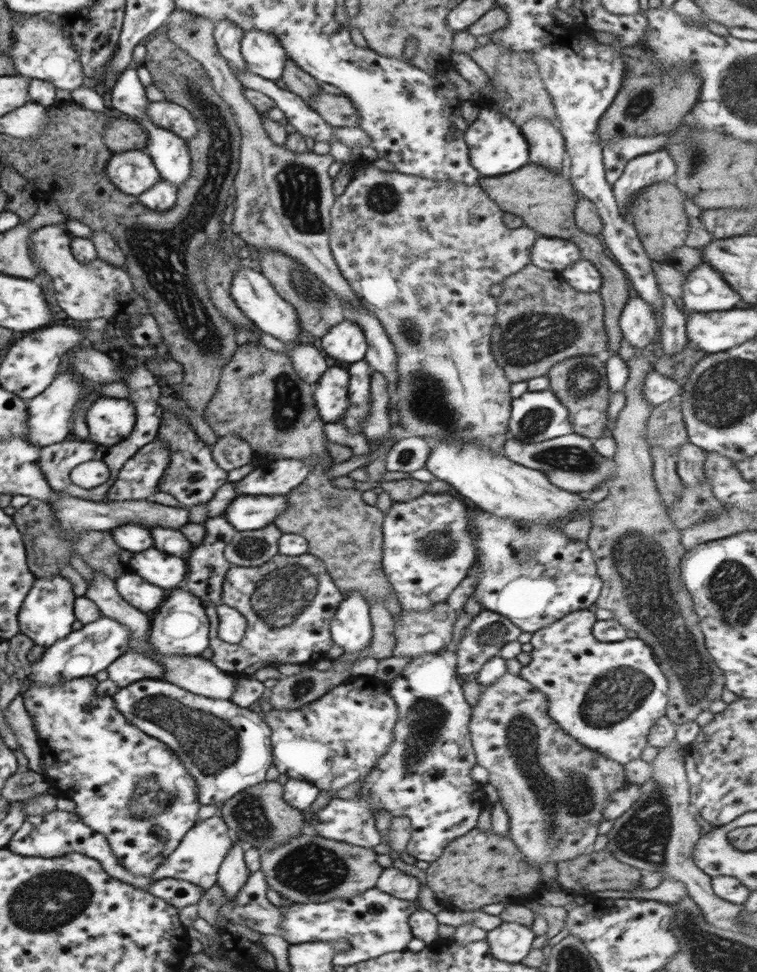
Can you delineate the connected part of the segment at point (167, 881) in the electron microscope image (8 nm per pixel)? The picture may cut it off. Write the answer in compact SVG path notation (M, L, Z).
M165 878L156 882L148 881L148 886L148 892L174 905L179 910L190 904L192 906L198 904L205 893L204 889L191 882L174 878Z

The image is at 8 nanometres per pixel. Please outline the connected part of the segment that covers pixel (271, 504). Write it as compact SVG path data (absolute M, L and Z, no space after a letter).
M240 495L223 515L236 531L248 531L269 526L285 511L286 495Z

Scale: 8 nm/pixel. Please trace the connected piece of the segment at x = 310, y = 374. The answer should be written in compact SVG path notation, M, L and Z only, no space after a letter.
M299 341L298 345L291 350L289 358L296 374L308 384L317 383L329 367L324 352L312 343L301 343Z

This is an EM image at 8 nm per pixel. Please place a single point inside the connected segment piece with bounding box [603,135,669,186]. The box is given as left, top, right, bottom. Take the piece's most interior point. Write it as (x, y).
(617, 152)

